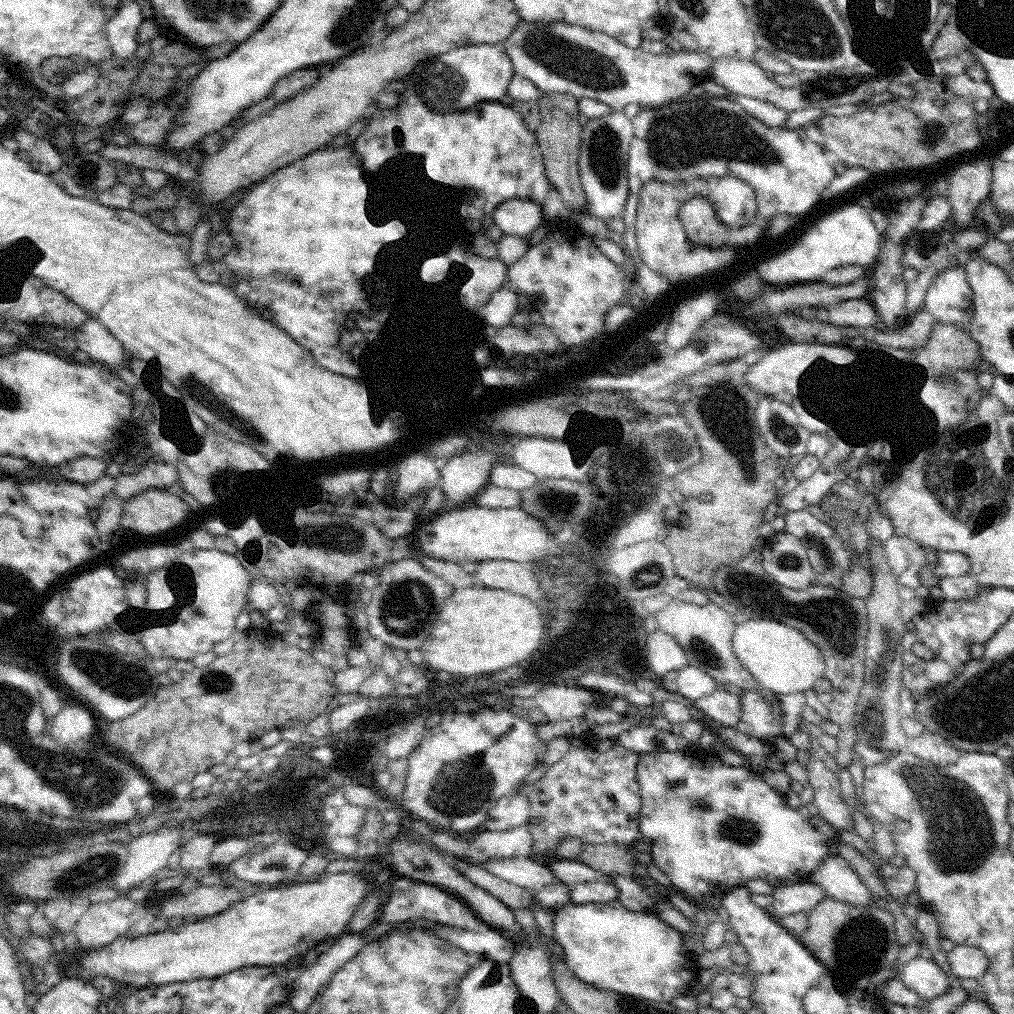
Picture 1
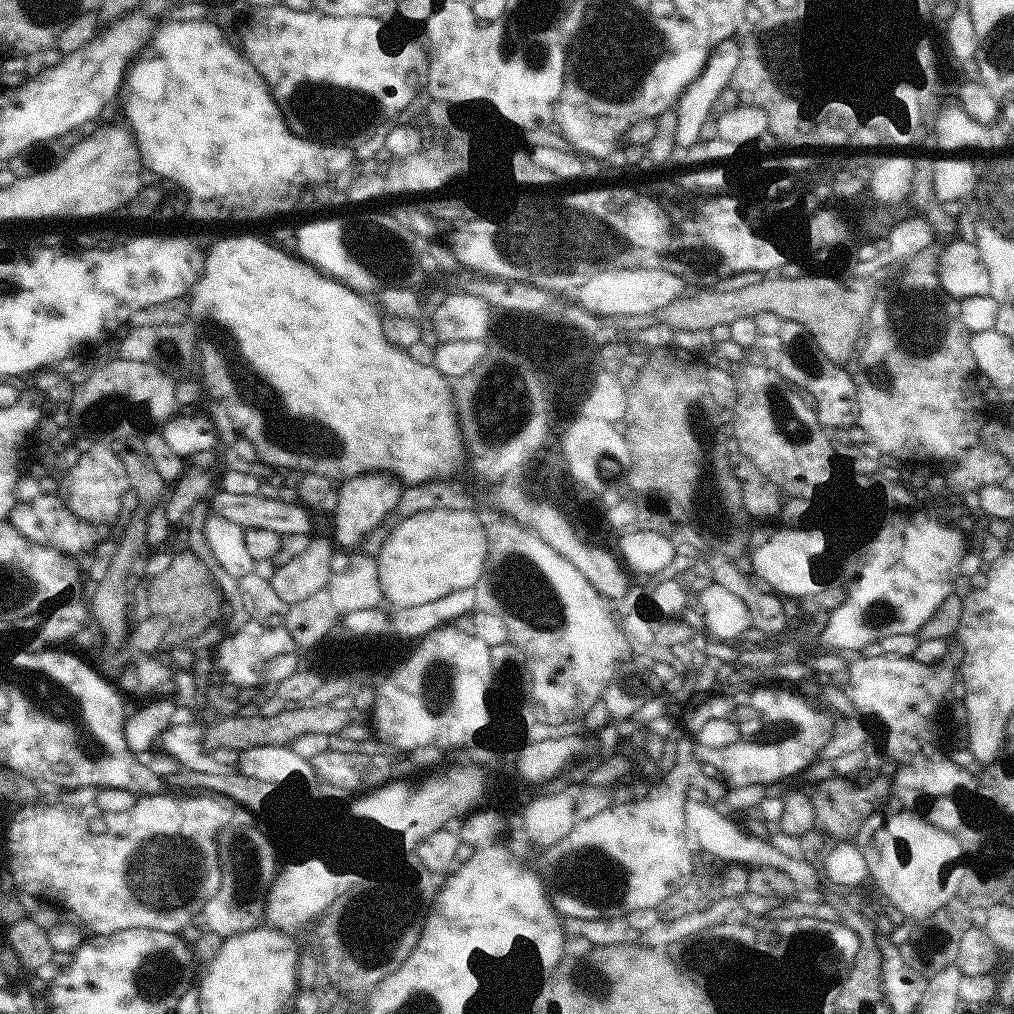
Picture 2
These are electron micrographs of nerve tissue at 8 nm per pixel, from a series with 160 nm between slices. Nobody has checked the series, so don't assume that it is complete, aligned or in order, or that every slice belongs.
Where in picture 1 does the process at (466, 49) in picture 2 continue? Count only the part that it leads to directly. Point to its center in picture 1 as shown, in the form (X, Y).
(602, 167)

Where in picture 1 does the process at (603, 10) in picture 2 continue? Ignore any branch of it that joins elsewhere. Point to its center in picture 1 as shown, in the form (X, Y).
(784, 171)

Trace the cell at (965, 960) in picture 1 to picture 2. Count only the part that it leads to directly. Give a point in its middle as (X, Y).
(944, 813)

